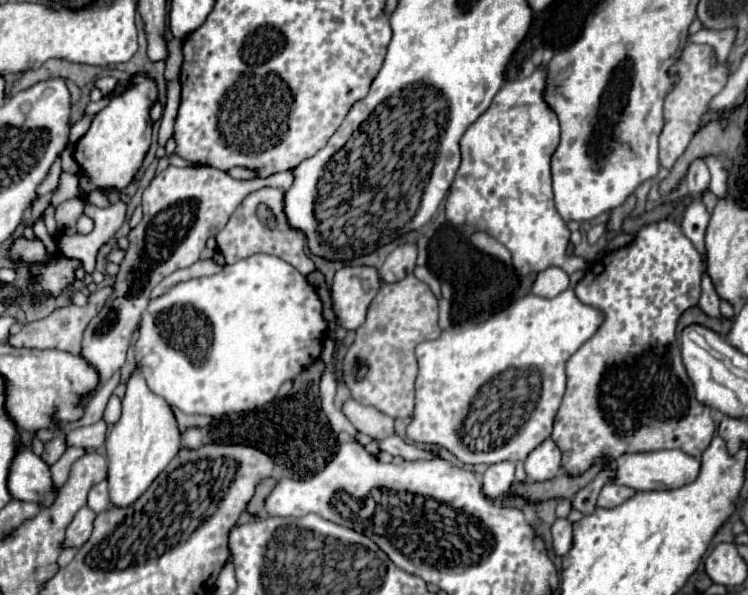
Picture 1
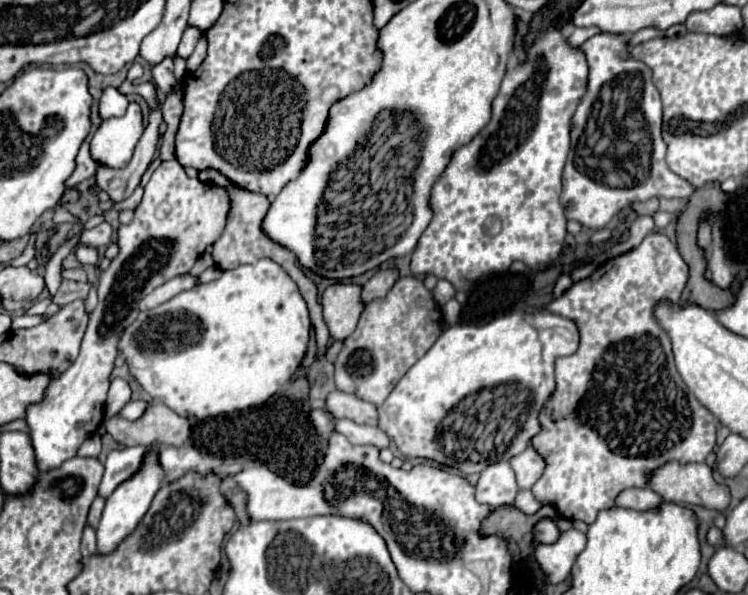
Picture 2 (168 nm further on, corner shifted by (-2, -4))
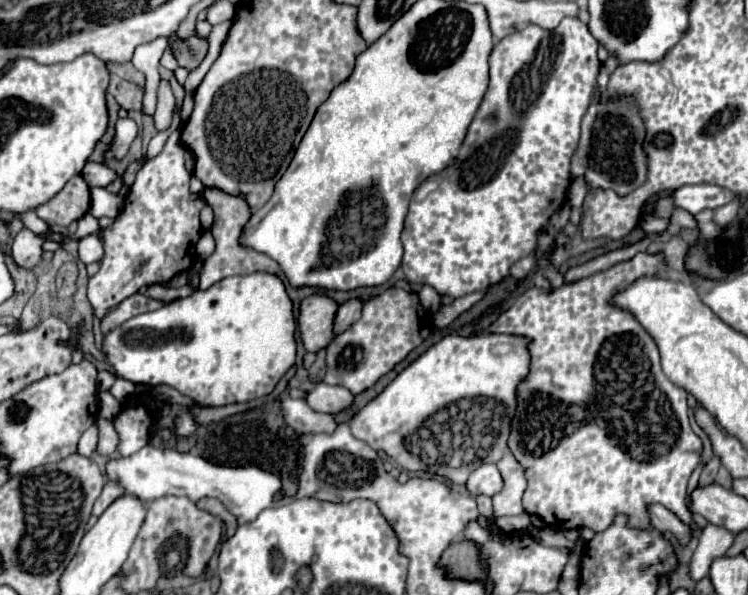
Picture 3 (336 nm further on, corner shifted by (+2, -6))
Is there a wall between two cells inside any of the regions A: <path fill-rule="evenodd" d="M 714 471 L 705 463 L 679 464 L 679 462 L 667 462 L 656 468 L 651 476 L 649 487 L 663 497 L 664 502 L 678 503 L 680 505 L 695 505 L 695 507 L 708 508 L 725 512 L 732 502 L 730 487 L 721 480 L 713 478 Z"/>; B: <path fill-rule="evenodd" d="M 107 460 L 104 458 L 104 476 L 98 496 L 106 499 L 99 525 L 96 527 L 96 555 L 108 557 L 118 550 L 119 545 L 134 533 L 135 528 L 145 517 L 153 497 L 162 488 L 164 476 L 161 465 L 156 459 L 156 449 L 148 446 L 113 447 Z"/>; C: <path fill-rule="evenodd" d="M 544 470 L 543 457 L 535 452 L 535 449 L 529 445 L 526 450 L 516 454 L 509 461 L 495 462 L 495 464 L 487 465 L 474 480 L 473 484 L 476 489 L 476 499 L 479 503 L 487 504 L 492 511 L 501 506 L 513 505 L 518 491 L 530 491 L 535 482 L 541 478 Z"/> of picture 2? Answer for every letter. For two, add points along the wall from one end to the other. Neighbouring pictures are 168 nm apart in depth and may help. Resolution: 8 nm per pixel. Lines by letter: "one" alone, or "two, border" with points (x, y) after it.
A: one
B: two, border (151, 448), (145, 454), (144, 463), (138, 472), (126, 479), (105, 498)
C: two, border (509, 461), (508, 464), (514, 471), (515, 485), (518, 490)

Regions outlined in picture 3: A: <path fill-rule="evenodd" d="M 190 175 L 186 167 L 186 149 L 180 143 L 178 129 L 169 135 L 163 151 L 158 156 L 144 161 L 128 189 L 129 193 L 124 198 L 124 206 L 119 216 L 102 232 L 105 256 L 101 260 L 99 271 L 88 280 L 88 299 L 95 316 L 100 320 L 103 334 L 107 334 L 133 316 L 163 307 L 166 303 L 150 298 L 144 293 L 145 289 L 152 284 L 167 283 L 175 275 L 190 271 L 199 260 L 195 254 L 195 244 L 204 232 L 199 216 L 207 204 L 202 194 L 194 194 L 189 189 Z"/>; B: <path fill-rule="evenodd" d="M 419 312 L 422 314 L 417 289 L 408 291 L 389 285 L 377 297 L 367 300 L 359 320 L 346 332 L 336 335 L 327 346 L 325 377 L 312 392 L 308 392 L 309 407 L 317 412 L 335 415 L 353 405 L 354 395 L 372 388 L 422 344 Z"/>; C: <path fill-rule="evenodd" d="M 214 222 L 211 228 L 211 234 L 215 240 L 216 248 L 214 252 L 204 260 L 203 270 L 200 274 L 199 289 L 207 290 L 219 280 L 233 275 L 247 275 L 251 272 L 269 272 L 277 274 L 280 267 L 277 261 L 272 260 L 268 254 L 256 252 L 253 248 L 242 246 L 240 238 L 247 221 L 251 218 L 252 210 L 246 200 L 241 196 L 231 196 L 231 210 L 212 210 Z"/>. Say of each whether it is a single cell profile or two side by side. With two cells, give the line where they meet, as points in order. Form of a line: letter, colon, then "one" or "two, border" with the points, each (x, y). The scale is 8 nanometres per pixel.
A: two, border (143, 291), (137, 291), (123, 299), (100, 321)
B: two, border (322, 381), (342, 385), (353, 395)
C: one

